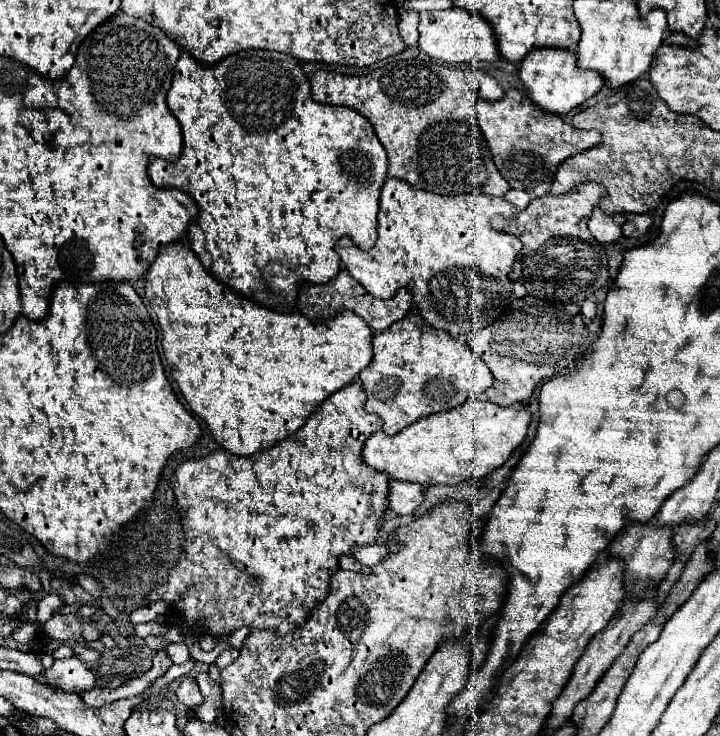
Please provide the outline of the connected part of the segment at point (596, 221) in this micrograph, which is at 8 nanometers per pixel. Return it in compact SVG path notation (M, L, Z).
M595 207L593 217L589 219L589 231L599 243L613 243L621 239L621 227L623 227L623 215L605 215L599 207Z

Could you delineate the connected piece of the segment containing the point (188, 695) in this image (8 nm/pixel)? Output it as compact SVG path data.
M193 679L181 681L181 685L179 685L179 689L177 689L177 699L179 699L183 705L187 705L189 709L195 709L197 705L201 705L201 703L205 701L203 695L199 693L197 681L193 681Z

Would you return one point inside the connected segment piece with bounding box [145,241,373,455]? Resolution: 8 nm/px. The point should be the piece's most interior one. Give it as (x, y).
(254, 376)

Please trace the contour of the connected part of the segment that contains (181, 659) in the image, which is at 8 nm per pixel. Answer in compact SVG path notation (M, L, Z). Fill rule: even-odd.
M171 643L171 645L165 647L165 651L167 651L167 655L171 657L173 663L185 663L185 661L189 661L189 657L191 657L185 643Z

